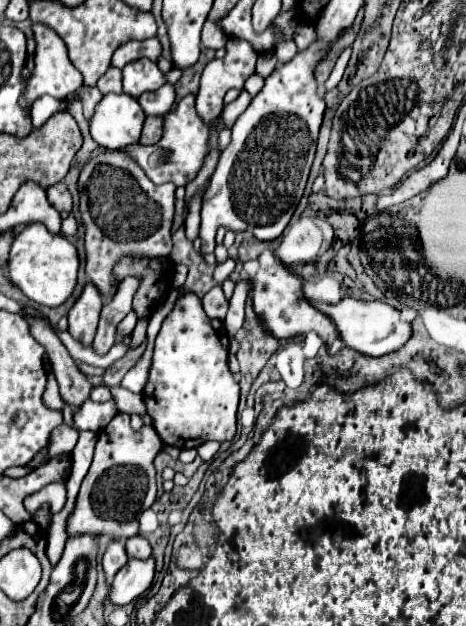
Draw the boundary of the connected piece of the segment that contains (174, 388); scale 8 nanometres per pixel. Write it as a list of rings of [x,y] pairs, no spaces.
[[[180,292],[173,310],[167,314],[157,334],[149,380],[143,388],[147,416],[151,418],[153,428],[163,444],[183,450],[183,448],[197,448],[207,440],[217,440],[217,442],[233,440],[237,430],[235,414],[239,404],[239,382],[229,372],[227,354],[229,354],[229,336],[225,326],[219,320],[211,320],[205,316],[201,299],[197,295]]]

